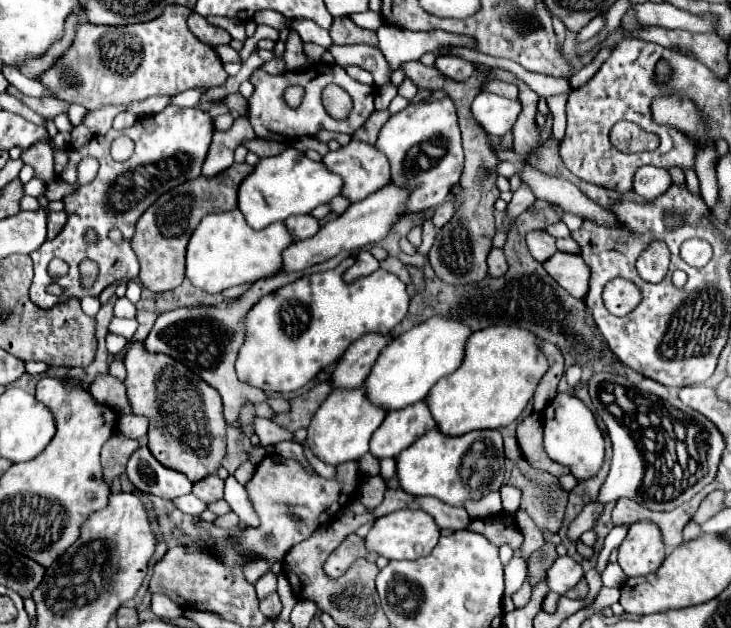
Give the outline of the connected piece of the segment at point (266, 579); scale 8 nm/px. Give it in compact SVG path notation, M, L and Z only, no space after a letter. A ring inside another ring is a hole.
M271 573L263 575L263 577L257 581L257 585L255 585L257 599L261 601L265 595L269 595L269 593L275 593L275 589L277 589L277 579L275 579L275 575L271 575Z

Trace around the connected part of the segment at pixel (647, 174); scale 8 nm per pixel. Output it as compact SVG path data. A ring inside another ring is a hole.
M641 167L635 173L635 193L639 197L643 197L645 201L651 201L659 195L663 195L663 191L667 191L667 187L671 187L671 175L665 169L659 167Z

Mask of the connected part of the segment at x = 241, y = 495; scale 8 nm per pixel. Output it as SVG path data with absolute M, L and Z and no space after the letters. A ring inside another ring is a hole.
M235 477L225 479L225 501L231 505L231 509L237 513L237 517L241 519L243 525L249 525L249 527L259 525L259 519L247 499L245 487Z

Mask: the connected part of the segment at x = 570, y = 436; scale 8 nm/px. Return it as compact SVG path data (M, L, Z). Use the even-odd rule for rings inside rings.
M559 391L551 399L551 403L543 409L541 415L543 415L543 447L547 455L555 461L565 463L579 483L595 477L603 465L605 439L601 435L601 429L597 427L591 409L579 397Z

